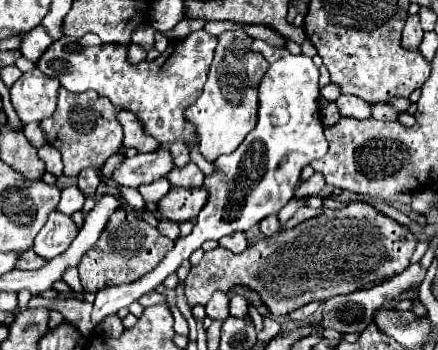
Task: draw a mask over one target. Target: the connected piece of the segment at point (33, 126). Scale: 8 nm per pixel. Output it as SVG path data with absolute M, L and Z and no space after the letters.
M38 122L29 123L24 126L24 134L35 148L39 149L47 143L43 131Z

